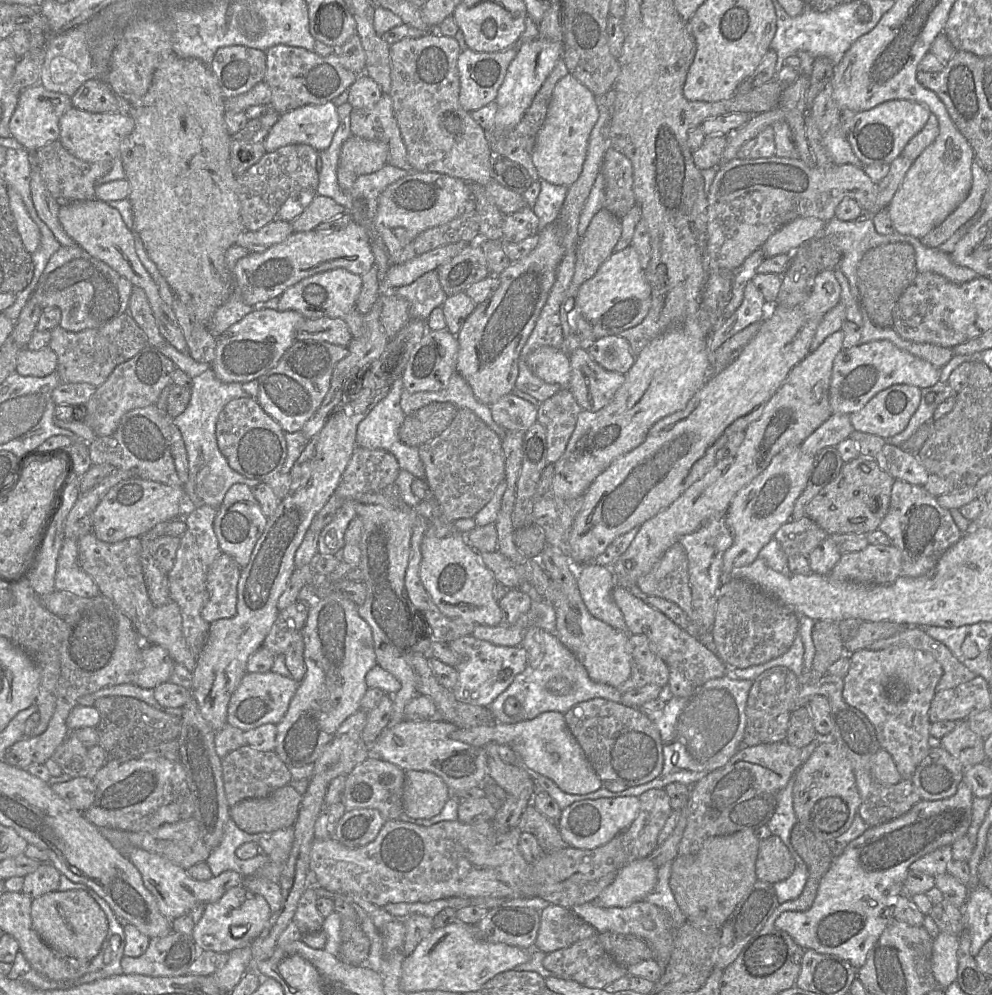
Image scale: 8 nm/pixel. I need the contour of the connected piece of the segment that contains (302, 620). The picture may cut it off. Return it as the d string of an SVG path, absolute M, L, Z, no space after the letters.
M295 602L279 611L262 647L275 656L284 654L289 645L301 634L308 617L308 609L305 603Z

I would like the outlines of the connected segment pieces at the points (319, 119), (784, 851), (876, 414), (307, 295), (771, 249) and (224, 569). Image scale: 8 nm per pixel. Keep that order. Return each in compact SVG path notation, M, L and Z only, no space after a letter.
M332 101L299 107L280 115L265 139L265 151L289 144L308 144L317 151L326 150L338 126L337 107Z
M771 835L759 842L755 866L758 880L775 884L789 878L794 869L794 858L778 836Z
M907 384L892 385L878 392L861 410L851 414L851 425L855 431L877 435L883 439L891 438L907 427L920 400L920 388Z
M343 268L328 270L304 278L287 288L279 297L278 311L297 311L307 319L322 317L340 318L349 326L353 338L363 334L363 316L356 309L356 301L362 288L362 277Z
M815 217L797 218L773 233L761 249L766 258L792 254L804 243L820 236L826 222Z
M225 553L211 564L206 580L209 600L202 610L202 617L208 623L235 616L241 570L236 561Z

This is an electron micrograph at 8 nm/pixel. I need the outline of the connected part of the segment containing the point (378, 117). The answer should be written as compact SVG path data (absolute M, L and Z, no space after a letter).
M383 93L372 108L353 108L350 114L350 129L353 136L385 142L389 147L387 164L409 172L413 170L389 94Z

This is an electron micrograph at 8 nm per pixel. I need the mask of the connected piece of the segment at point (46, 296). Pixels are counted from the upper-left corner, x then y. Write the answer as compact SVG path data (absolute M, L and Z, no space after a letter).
M75 244L61 246L50 257L31 294L31 301L42 309L51 307L60 309L59 326L69 332L81 332L99 328L127 313L133 287L126 278Z

